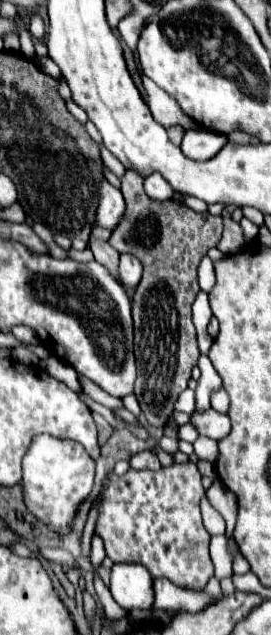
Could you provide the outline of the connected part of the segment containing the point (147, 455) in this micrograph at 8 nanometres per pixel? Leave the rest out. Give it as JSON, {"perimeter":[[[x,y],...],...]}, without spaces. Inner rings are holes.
{"perimeter":[[[149,449],[149,451],[143,451],[143,453],[139,453],[139,455],[133,455],[131,457],[131,467],[133,469],[161,469],[161,463],[159,463],[159,457],[157,457],[157,453],[153,451],[153,449]]]}

